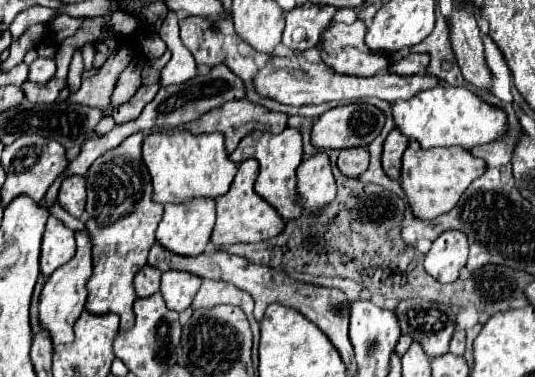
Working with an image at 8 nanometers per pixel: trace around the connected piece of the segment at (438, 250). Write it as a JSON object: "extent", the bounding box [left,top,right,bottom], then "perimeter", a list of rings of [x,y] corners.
{"extent":[425,231,467,283],"perimeter":[[[461,231],[439,235],[425,257],[425,271],[439,283],[453,283],[467,261],[467,239]]]}

